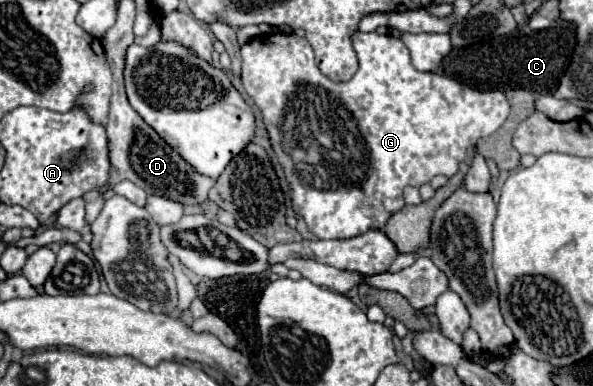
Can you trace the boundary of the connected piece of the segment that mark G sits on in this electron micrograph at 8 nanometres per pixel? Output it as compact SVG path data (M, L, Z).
M274 32L274 34L262 34L250 42L246 42L242 46L242 84L246 88L246 92L254 98L254 102L258 104L258 108L262 110L268 134L270 134L270 142L272 148L284 168L284 174L290 182L290 190L292 190L292 204L294 210L302 214L302 218L306 220L308 228L322 240L346 240L346 238L354 238L360 236L368 230L380 230L384 228L384 224L388 222L388 218L398 212L402 208L402 190L404 186L416 186L420 188L422 184L430 182L436 174L444 174L444 176L454 176L454 172L458 170L458 164L466 158L466 150L474 148L476 142L484 136L494 134L504 120L508 118L510 106L506 96L500 90L478 90L478 88L468 88L462 82L450 78L450 76L440 76L434 72L418 72L412 62L410 62L410 52L404 46L404 42L400 38L394 38L390 34L364 34L364 32L354 32L352 36L353 48L356 52L360 68L358 74L352 76L352 80L348 82L332 82L328 80L314 62L314 52L312 46L308 44L306 38L298 38L296 34L282 34L282 32Z

